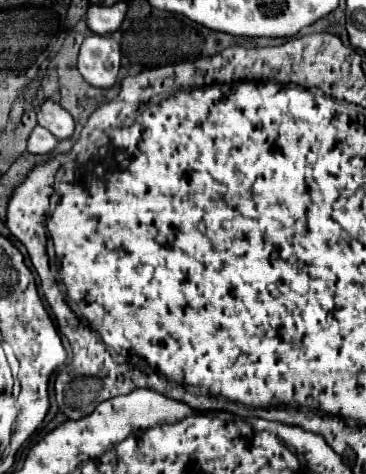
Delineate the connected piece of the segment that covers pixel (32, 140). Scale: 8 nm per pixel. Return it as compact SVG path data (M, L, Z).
M36 126L28 136L28 152L32 152L32 154L52 152L54 146L56 146L56 138L42 126Z

